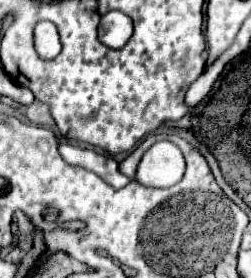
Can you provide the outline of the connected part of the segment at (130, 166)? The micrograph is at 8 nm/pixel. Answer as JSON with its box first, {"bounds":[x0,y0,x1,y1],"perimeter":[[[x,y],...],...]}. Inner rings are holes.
{"bounds":[120,151,142,177],"perimeter":[[[132,151],[132,153],[120,163],[120,171],[122,171],[126,177],[134,177],[140,159],[142,159],[142,155],[134,155],[134,151]]]}

